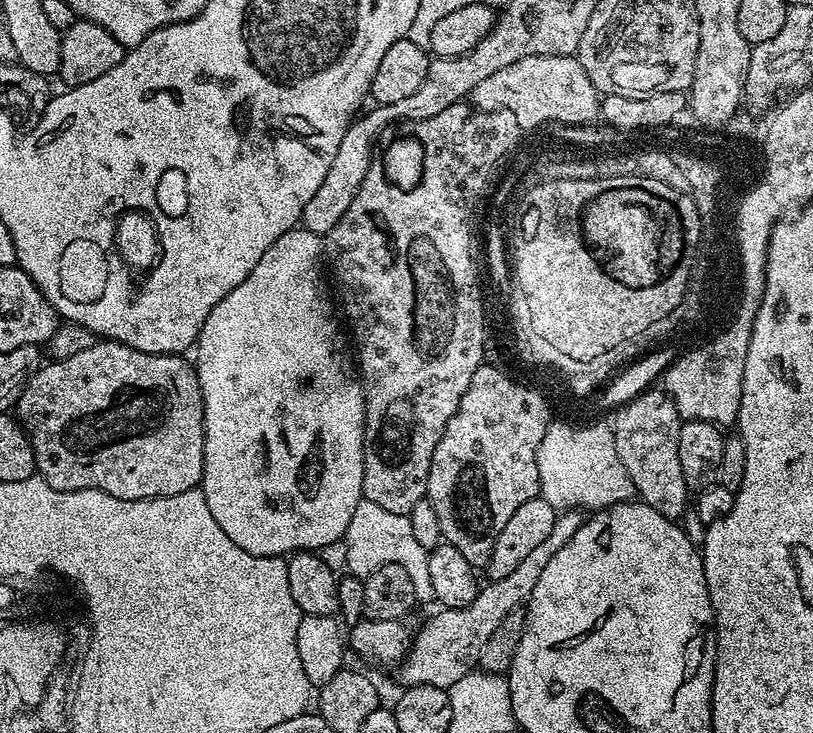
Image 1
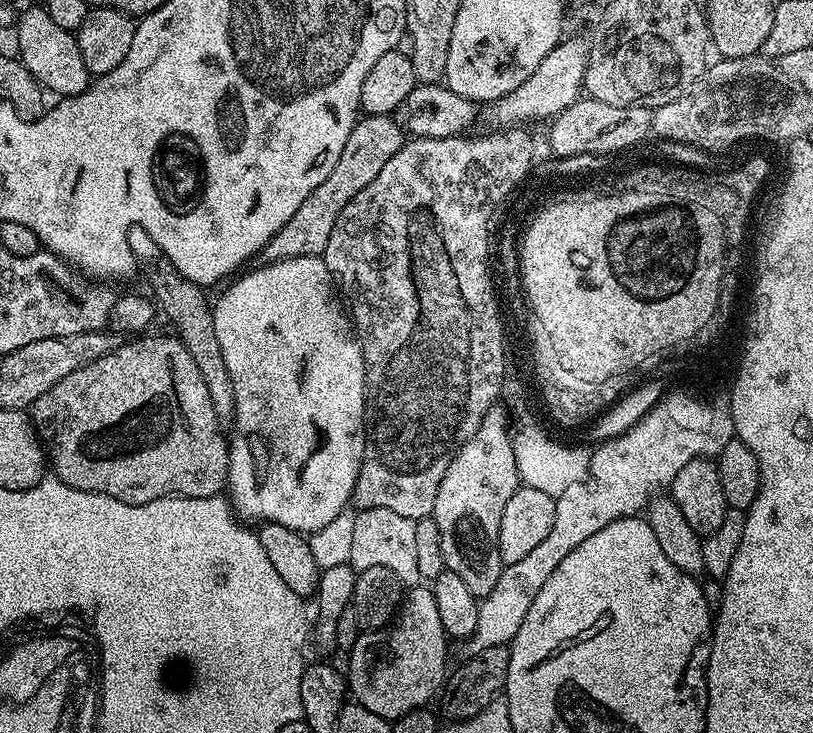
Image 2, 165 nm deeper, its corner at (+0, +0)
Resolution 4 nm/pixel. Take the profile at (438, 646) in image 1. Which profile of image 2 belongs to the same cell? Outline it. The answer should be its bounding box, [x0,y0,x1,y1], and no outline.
[466,392,736,653]

